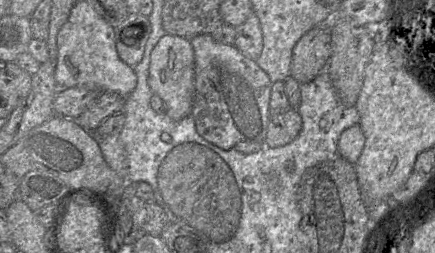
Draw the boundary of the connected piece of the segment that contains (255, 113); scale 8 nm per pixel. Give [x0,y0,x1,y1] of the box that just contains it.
[190,34,272,150]

